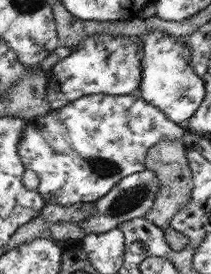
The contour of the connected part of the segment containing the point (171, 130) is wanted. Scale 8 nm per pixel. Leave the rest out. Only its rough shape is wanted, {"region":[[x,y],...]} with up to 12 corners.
{"region":[[136,94],[27,121],[46,204],[95,203],[185,126]]}

